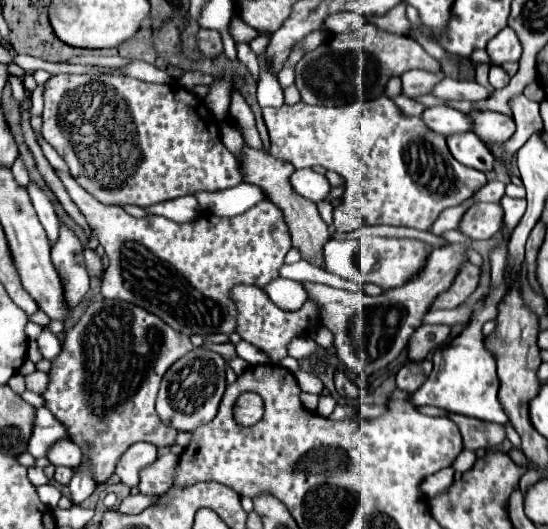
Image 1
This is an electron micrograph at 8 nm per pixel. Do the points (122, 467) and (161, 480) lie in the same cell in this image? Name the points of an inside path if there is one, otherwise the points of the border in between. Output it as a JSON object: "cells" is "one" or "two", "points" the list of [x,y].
{"cells":"two","points":[[138,486],[141,470],[145,468],[145,466],[150,466],[151,464],[153,464],[158,457]]}

